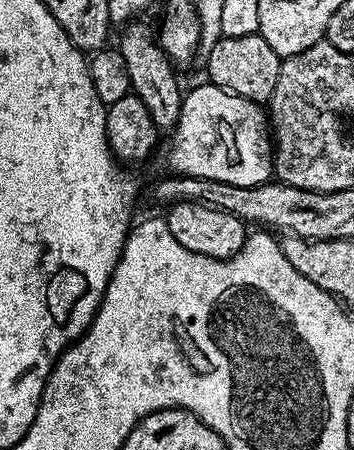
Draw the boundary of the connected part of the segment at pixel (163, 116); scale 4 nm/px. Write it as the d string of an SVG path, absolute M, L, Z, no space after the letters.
M133 20L123 27L118 49L127 63L133 95L138 96L144 102L144 106L147 106L155 127L160 132L170 132L178 124L184 94L174 76L173 63L155 42L153 29L142 21Z

